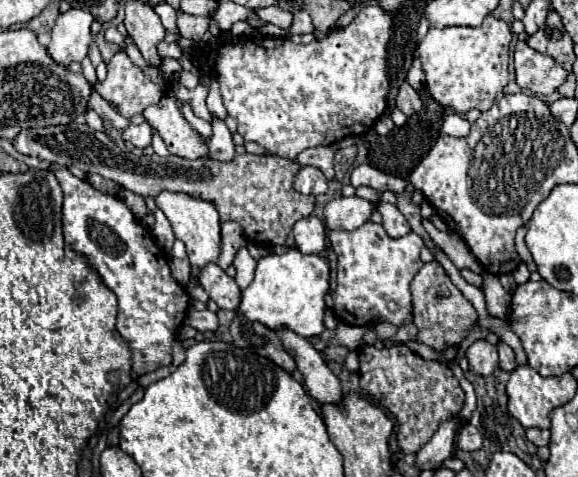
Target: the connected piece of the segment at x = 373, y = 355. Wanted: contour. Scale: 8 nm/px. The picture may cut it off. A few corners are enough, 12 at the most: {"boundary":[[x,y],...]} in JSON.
{"boundary":[[362,346],[360,388],[416,454],[464,404],[446,364]]}

